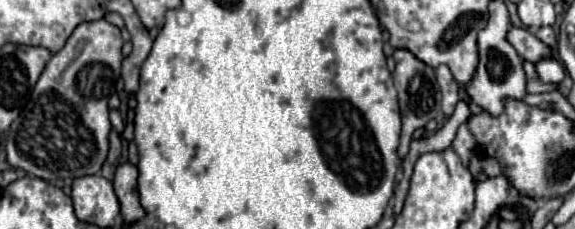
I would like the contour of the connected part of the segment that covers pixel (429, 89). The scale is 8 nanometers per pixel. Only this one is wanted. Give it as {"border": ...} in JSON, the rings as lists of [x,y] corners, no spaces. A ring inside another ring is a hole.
{"border":[[[394,51],[396,71],[394,71],[394,85],[400,99],[400,113],[402,113],[402,135],[400,135],[400,147],[398,155],[400,159],[406,157],[408,145],[412,141],[412,133],[418,127],[426,127],[430,119],[434,119],[440,113],[440,89],[436,83],[434,69],[426,63],[420,63],[410,51]]]}

